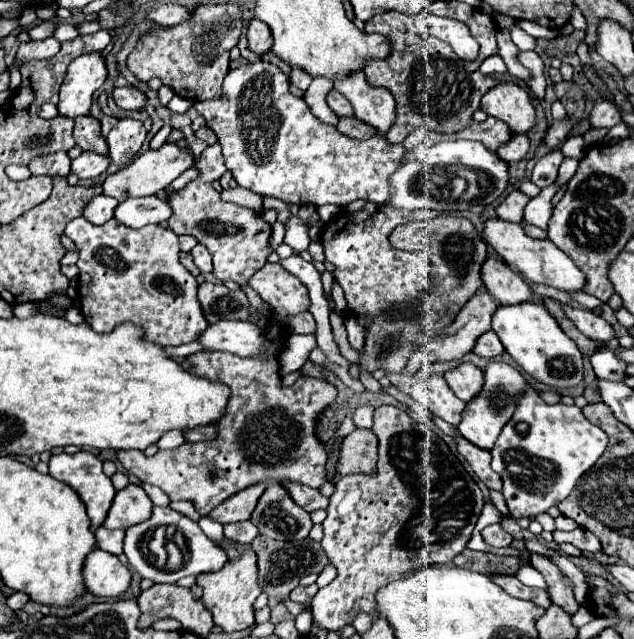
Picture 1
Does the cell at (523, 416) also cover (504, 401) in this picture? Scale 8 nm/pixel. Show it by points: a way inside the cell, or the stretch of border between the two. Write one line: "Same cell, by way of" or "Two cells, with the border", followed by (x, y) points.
Two cells, with the border (491, 451), (503, 426), (509, 422), (513, 412), (515, 412), (517, 396), (530, 387)

